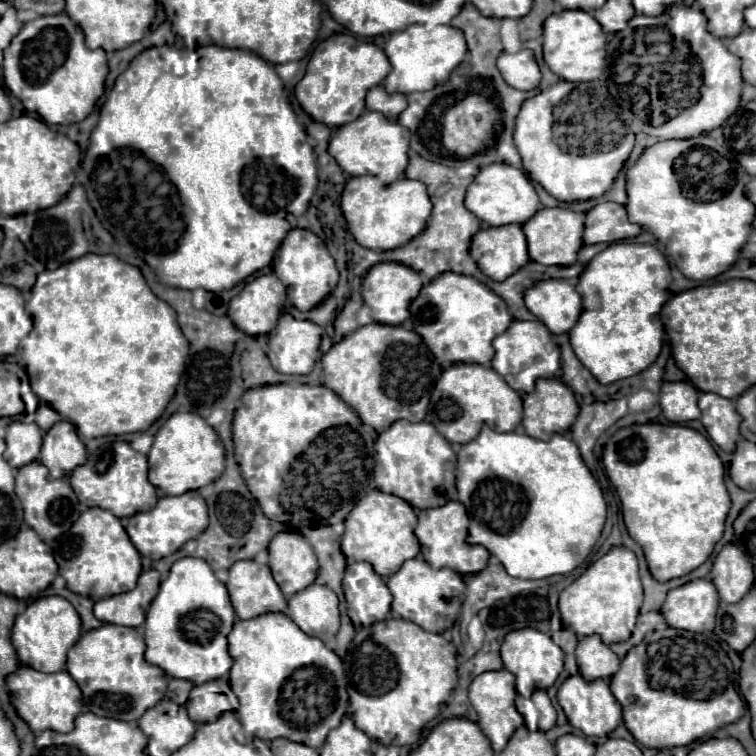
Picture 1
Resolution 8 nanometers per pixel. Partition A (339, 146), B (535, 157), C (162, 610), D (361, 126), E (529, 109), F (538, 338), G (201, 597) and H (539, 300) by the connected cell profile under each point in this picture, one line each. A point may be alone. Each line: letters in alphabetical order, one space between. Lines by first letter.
A D
B E
C G
F
H

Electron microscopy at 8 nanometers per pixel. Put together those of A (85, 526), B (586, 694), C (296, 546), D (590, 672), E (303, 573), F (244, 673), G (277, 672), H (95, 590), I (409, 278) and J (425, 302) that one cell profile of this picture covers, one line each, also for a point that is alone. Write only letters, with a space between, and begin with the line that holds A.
A H
B
C E
D
F G
I
J

